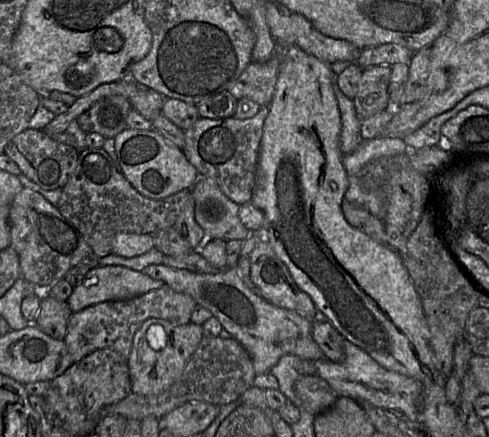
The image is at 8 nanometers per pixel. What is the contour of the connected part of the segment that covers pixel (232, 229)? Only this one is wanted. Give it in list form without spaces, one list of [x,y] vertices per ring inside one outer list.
[[[200,176],[191,188],[196,222],[212,240],[242,240],[251,231],[239,218],[240,206],[229,199],[210,178]]]

